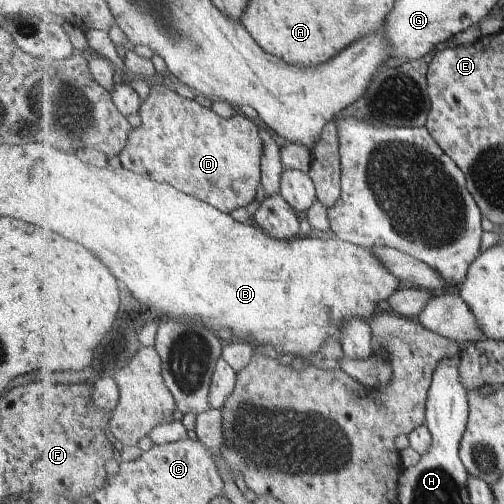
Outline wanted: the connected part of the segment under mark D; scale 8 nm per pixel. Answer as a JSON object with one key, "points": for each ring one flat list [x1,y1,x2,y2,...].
{"points":[[161,84,150,87,147,98,142,101,139,114,141,124,133,129,128,143,118,156,121,166,154,181,169,183,181,192,208,202,226,213,249,206,255,200,257,188,262,184,264,156,264,140,258,120,249,120,238,111,232,117,223,118,213,108,201,106,193,98,183,98,175,90]]}

